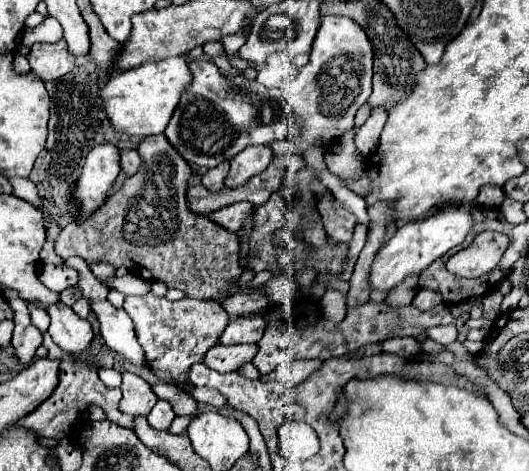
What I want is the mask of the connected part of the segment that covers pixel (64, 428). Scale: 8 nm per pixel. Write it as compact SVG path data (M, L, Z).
M63 353L61 355L61 373L59 373L59 385L53 393L53 397L49 397L47 401L43 401L33 413L25 415L23 419L19 419L19 425L35 431L41 437L55 437L55 439L63 439L71 433L71 427L81 419L81 413L89 407L89 405L99 405L105 409L109 421L117 423L119 427L125 429L135 429L135 417L119 413L117 403L121 397L121 389L109 389L105 387L99 377L97 377L97 363L93 361L85 361L79 357L71 357L71 353Z

